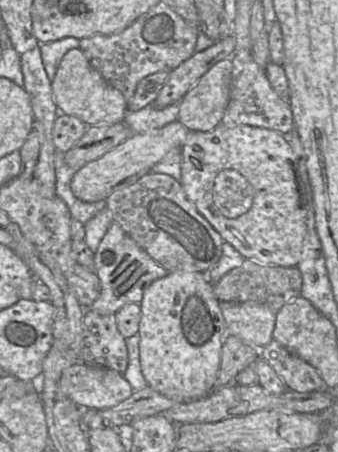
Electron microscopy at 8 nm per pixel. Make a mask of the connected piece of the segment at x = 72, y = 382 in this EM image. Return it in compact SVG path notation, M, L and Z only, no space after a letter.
M84 362L63 370L59 387L77 405L93 409L113 407L134 392L122 374Z

